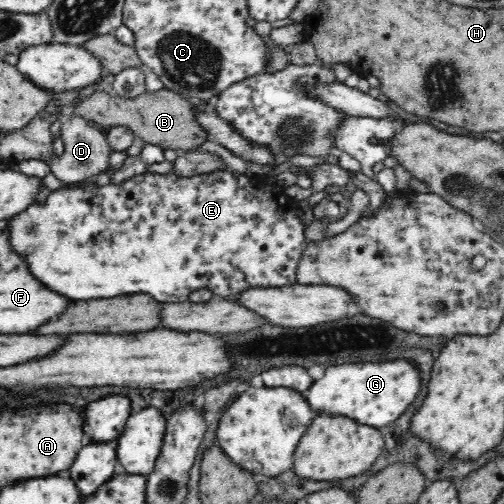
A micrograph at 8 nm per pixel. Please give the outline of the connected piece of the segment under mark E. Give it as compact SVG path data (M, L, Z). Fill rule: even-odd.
M217 170L216 172L197 174L196 176L178 176L175 173L136 174L120 184L110 182L106 185L91 183L64 183L58 189L52 190L43 202L32 200L27 210L6 219L4 233L10 241L10 249L20 255L34 278L38 278L44 286L60 296L68 296L70 300L92 300L92 298L114 298L120 294L150 294L158 302L184 302L190 292L198 288L209 288L214 294L222 294L231 298L248 288L261 286L293 285L296 282L296 266L306 248L305 229L300 221L301 209L298 201L284 193L274 181L265 178L251 178L243 173Z

